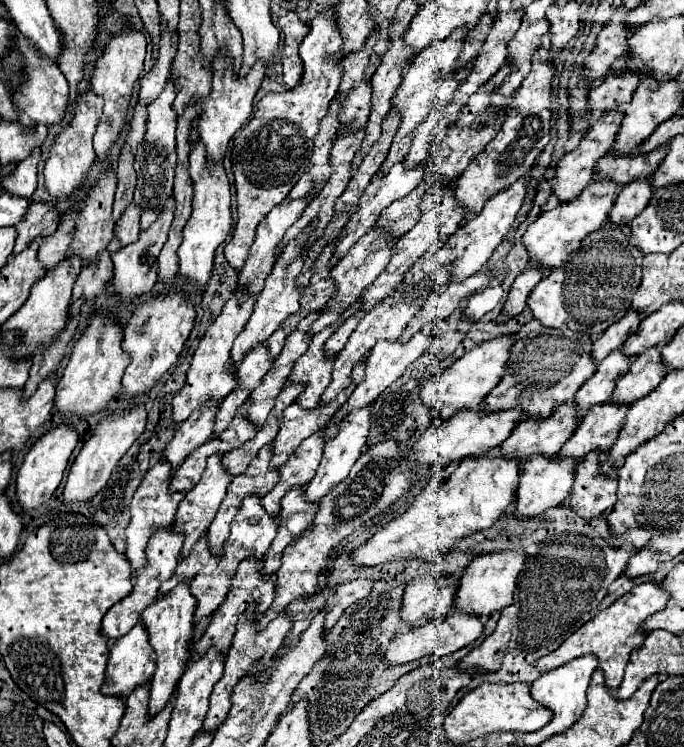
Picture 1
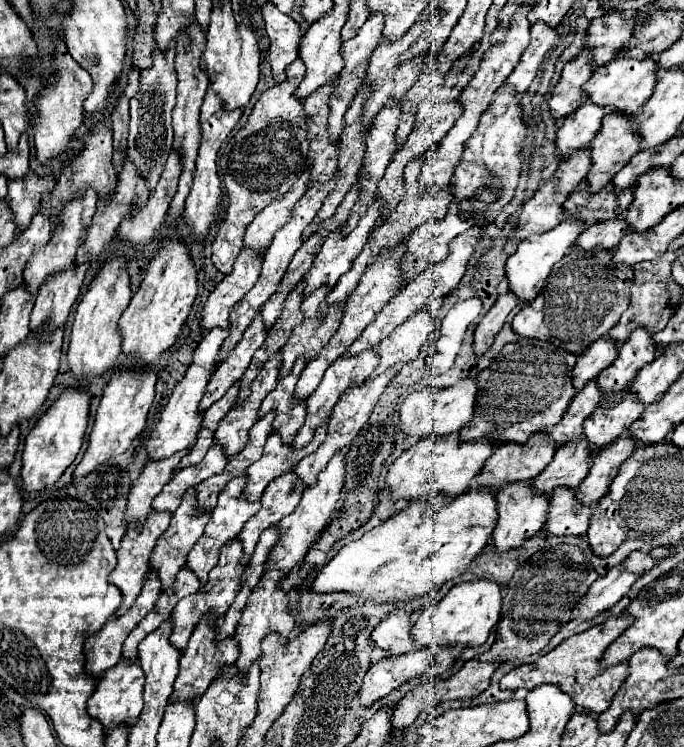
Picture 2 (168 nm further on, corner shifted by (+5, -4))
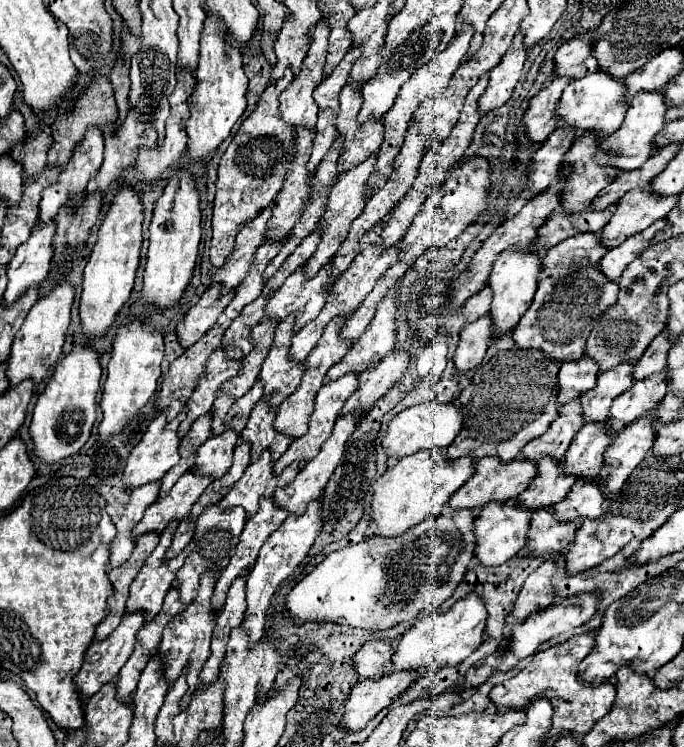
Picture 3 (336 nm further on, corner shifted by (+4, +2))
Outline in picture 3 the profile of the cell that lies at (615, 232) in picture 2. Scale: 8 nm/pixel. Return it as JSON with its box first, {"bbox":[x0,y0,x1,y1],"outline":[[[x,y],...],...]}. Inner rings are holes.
{"bbox":[540,233,608,277],"outline":[[[578,233],[548,249],[540,277],[566,277],[582,265],[598,263],[606,251],[608,247],[602,247],[598,233]]]}

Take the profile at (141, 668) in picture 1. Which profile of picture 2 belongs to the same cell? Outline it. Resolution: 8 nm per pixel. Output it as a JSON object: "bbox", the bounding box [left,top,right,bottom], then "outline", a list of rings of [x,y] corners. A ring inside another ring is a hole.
{"bbox":[87,659,145,729],"outline":[[[121,659],[115,667],[111,667],[101,681],[97,681],[95,693],[87,701],[87,713],[93,715],[105,729],[111,729],[111,725],[135,725],[137,717],[141,715],[143,709],[143,683],[145,675],[139,667],[139,663],[127,663]]]}

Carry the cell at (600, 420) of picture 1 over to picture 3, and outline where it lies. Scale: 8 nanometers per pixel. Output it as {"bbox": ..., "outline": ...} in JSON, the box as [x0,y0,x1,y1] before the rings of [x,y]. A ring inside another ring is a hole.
{"bbox":[516,457,576,509],"outline":[[[544,457],[538,461],[538,475],[516,497],[516,503],[522,503],[530,509],[550,507],[568,495],[574,481],[576,481],[574,475],[568,475],[562,471],[562,461]]]}

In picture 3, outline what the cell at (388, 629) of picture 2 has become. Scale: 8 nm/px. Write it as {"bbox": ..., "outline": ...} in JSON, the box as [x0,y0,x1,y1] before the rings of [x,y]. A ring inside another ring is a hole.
{"bbox":[354,639,394,679],"outline":[[[372,639],[372,641],[366,641],[354,663],[356,663],[356,673],[360,679],[366,679],[366,677],[372,677],[372,679],[378,679],[386,673],[392,671],[392,655],[394,655],[394,641],[384,641],[384,639]]]}

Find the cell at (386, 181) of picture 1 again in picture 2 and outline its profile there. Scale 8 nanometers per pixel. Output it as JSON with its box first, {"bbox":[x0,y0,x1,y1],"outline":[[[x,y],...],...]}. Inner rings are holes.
{"bbox":[303,201,381,299],"outline":[[[373,201],[371,205],[369,205],[369,209],[367,209],[367,213],[365,213],[365,217],[361,217],[359,219],[359,225],[349,233],[349,235],[341,235],[339,233],[339,229],[337,231],[333,231],[327,239],[325,239],[325,243],[323,243],[323,247],[321,247],[321,251],[319,251],[319,255],[313,259],[313,265],[311,265],[311,269],[305,273],[305,289],[303,289],[303,299],[305,297],[309,297],[315,289],[319,289],[321,285],[329,285],[329,289],[333,289],[335,287],[335,283],[337,283],[337,279],[343,275],[343,273],[347,273],[349,269],[351,269],[351,265],[353,265],[353,261],[355,261],[355,257],[357,257],[357,253],[361,253],[361,249],[363,249],[363,245],[367,243],[367,237],[369,237],[369,233],[371,233],[371,229],[375,227],[375,219],[379,217],[379,211],[381,211],[381,201]]]}

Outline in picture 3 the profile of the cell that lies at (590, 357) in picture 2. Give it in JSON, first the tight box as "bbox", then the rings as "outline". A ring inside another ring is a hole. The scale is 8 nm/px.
{"bbox":[558,355,600,405],"outline":[[[584,355],[578,361],[562,363],[560,373],[558,373],[558,385],[560,385],[558,403],[564,405],[564,403],[580,397],[582,393],[590,391],[596,383],[598,371],[600,371],[600,365],[590,355]]]}

